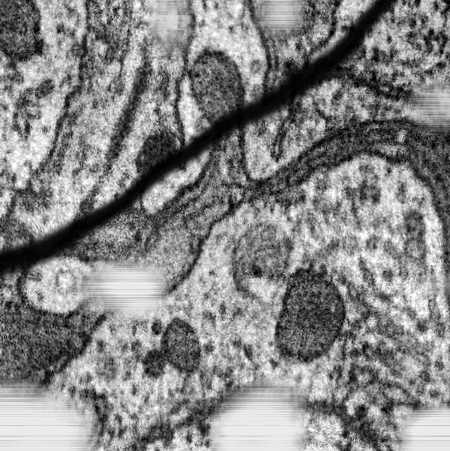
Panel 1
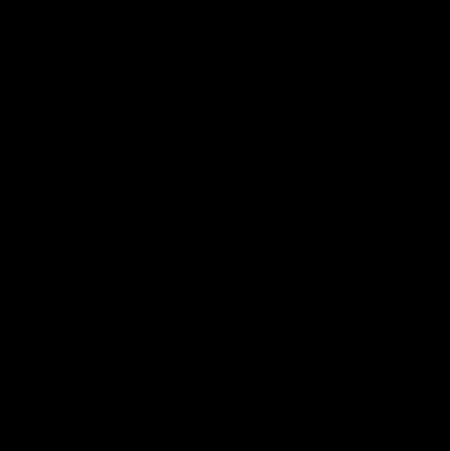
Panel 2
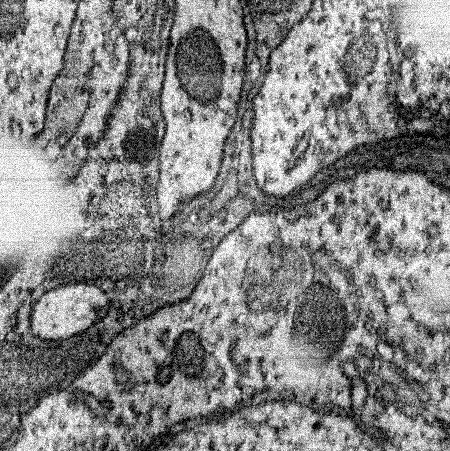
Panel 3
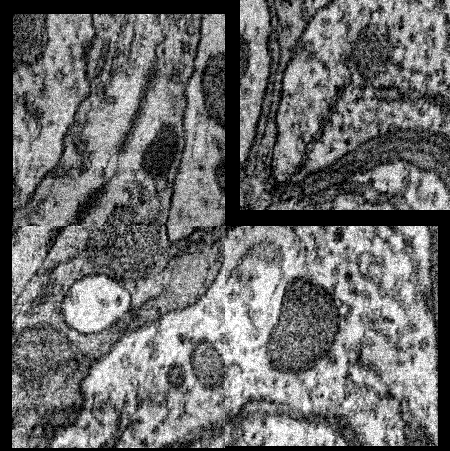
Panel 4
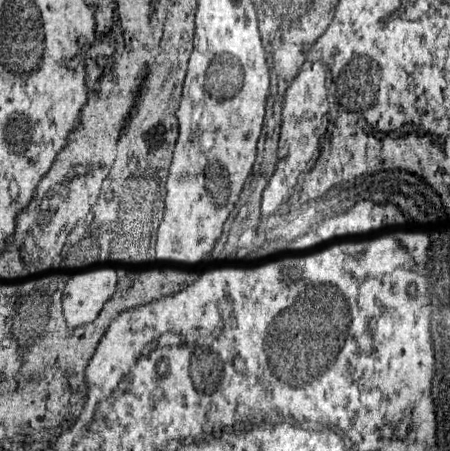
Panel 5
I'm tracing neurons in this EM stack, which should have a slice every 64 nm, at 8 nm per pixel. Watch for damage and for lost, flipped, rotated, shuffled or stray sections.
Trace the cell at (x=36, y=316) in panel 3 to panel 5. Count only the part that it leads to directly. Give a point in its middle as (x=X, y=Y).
(x=84, y=296)

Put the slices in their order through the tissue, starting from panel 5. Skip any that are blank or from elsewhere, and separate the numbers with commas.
5, 4, 1, 3

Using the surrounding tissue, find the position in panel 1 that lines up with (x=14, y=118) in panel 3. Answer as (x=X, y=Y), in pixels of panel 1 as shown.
(x=22, y=129)

